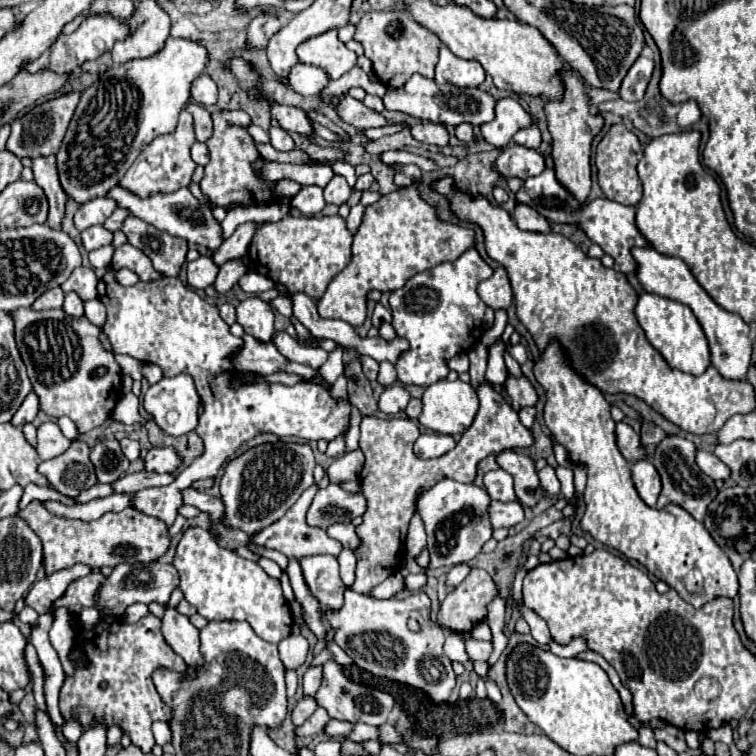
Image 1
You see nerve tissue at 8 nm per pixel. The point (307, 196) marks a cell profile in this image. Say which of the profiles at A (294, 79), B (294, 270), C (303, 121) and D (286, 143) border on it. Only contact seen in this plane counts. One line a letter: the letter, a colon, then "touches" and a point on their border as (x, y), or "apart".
A: apart
B: touches (311, 215)
C: apart
D: apart

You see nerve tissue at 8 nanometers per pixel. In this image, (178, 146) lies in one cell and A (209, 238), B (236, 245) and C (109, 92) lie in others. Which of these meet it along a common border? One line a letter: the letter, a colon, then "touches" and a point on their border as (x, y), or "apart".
A: touches (151, 193)
B: apart
C: touches (150, 142)

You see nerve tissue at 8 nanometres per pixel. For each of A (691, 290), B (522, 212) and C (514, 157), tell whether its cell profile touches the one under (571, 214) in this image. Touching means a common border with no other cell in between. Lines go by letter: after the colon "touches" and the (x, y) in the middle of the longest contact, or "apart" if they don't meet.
A: touches (634, 256)
B: touches (535, 209)
C: touches (536, 175)

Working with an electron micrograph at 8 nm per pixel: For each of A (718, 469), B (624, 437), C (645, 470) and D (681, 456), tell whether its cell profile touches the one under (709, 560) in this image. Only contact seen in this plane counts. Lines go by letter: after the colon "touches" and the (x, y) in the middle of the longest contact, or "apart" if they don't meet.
A: apart
B: touches (618, 446)
C: touches (636, 489)
D: touches (683, 508)

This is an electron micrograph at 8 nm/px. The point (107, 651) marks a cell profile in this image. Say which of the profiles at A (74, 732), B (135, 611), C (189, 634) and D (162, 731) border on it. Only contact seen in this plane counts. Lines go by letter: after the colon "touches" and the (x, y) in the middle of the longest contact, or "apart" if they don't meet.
A: touches (76, 720)
B: touches (135, 621)
C: touches (171, 647)
D: touches (152, 730)

